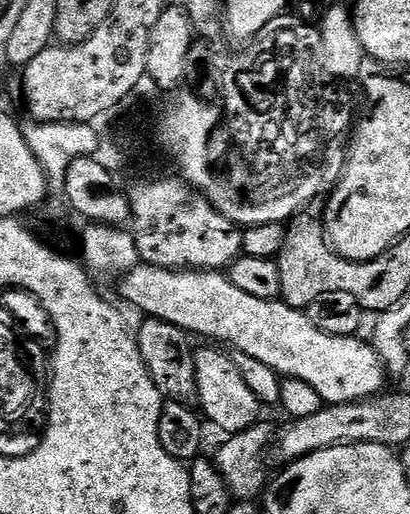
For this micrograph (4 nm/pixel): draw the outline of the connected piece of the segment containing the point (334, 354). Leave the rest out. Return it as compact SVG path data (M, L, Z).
M141 264L123 275L118 285L121 296L134 309L141 310L141 315L174 324L190 336L201 334L204 338L213 338L216 341L213 343L223 344L238 352L246 352L246 356L254 356L254 360L261 361L267 368L284 378L306 380L306 384L310 384L310 388L314 388L314 392L318 392L318 396L322 396L326 404L346 406L349 402L363 402L377 397L385 389L386 371L371 344L360 342L355 336L351 338L330 336L314 328L314 324L310 324L303 309L290 306L283 300L274 302L258 300L258 296L250 296L250 292L234 288L234 284L230 284L230 280L223 273L206 270L166 270Z

